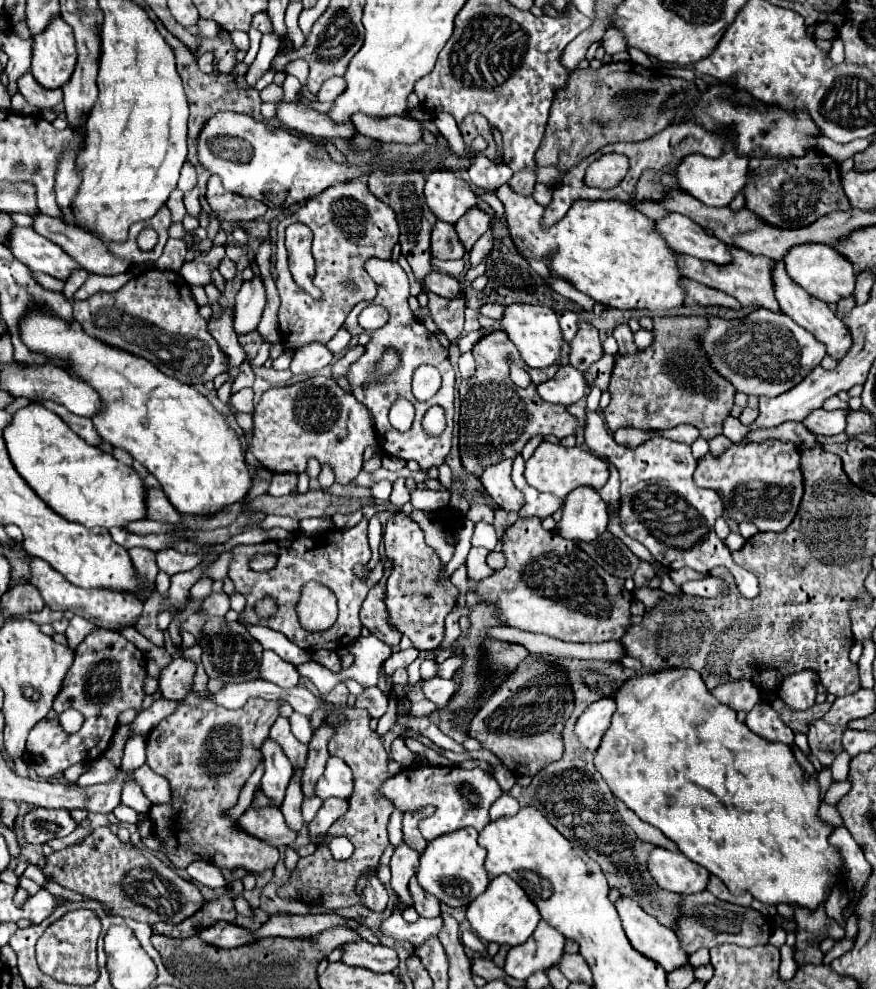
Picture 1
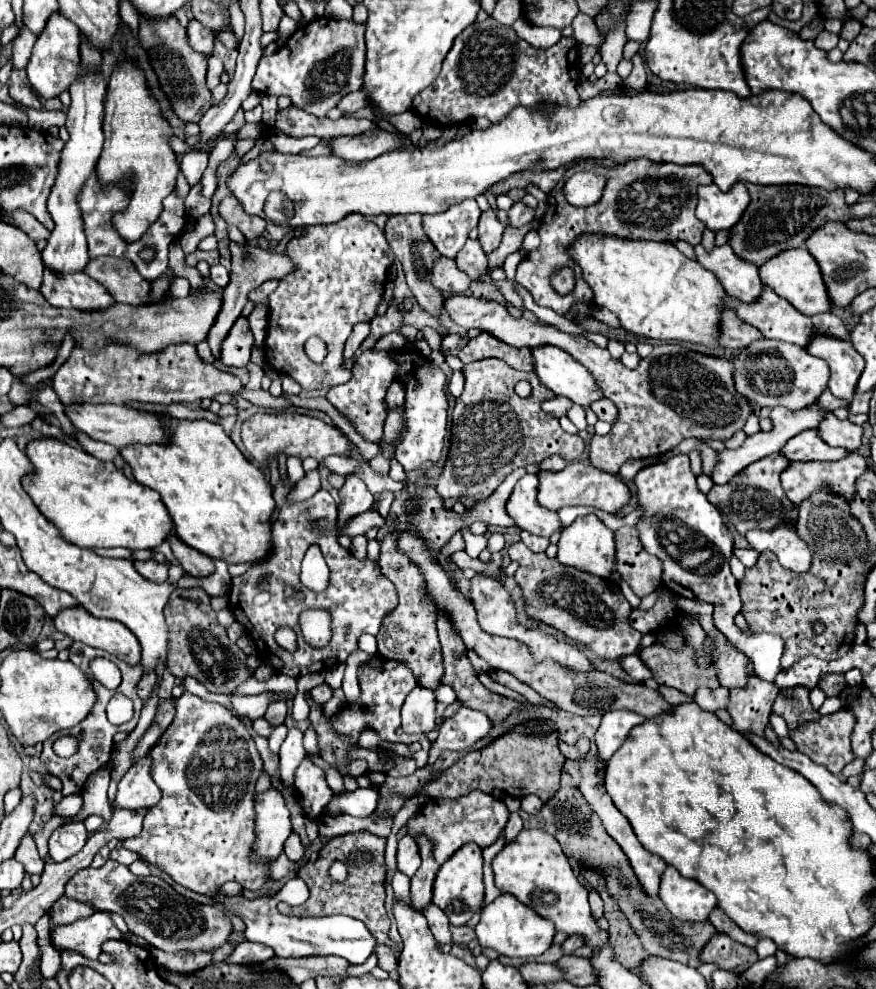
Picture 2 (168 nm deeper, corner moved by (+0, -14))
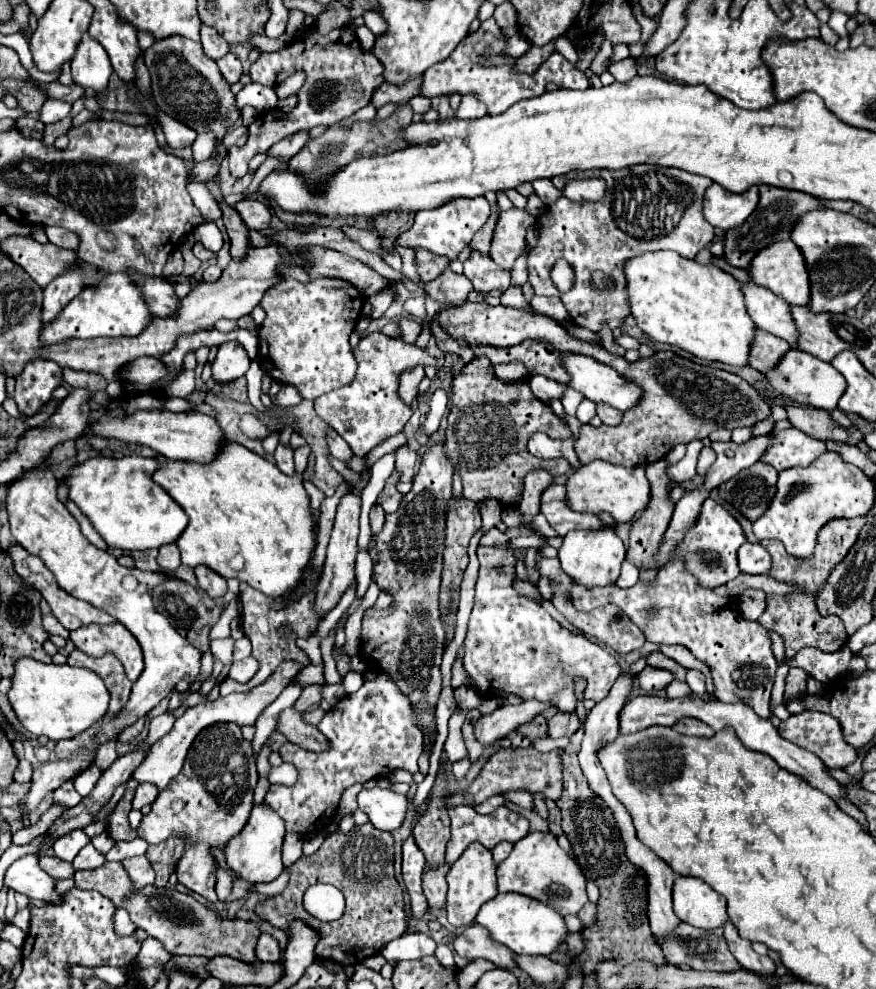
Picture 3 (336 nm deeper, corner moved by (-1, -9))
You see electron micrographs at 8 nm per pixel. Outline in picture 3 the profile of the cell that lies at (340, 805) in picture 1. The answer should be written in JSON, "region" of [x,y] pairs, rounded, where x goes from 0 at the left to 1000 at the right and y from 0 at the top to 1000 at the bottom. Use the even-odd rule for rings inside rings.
{"region":[[[517,815],[517,817],[513,817],[513,827],[515,827],[515,849],[510,851],[510,863],[508,863],[510,874],[519,872],[524,868],[524,863],[538,851],[549,851],[554,857],[561,859],[563,855],[567,855],[574,849],[590,851],[604,841],[604,831],[592,821],[586,821],[579,815],[570,815],[567,821],[563,821],[563,823],[545,823],[542,817],[538,817],[538,815]]]}

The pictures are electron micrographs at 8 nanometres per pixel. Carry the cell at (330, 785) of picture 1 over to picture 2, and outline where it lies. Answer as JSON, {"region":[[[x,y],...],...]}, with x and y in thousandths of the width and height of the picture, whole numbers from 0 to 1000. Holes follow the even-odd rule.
{"region":[[[425,796],[418,798],[406,798],[406,800],[395,800],[386,806],[379,806],[379,810],[374,812],[372,820],[379,822],[384,818],[404,824],[404,826],[422,826],[429,816],[432,816],[432,800]]]}

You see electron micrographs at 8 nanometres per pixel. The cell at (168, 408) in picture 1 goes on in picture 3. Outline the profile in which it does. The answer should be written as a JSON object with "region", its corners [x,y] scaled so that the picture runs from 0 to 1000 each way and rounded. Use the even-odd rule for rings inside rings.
{"region":[[[257,445],[248,457],[248,461],[236,467],[207,467],[188,463],[186,459],[177,461],[179,475],[175,477],[175,487],[182,489],[216,522],[216,530],[209,540],[202,544],[202,552],[207,556],[207,568],[211,572],[227,572],[234,570],[250,578],[255,584],[271,584],[282,588],[284,593],[298,597],[309,605],[318,605],[339,593],[346,574],[355,564],[355,556],[360,552],[357,540],[357,524],[353,518],[353,504],[344,491],[346,481],[328,481],[316,475],[314,469],[305,467],[303,463],[289,459],[280,451]],[[268,558],[275,558],[280,564],[280,572],[275,576],[261,574],[261,564]]]}

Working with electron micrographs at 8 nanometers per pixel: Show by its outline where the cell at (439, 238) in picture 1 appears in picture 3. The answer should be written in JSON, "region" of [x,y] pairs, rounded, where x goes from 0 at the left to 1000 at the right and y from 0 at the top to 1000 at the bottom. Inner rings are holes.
{"region":[[[513,271],[506,273],[501,281],[497,281],[494,285],[485,289],[485,295],[492,301],[497,301],[503,307],[515,307],[515,309],[529,307],[538,293],[540,293],[538,283],[533,283],[533,279],[529,277],[519,277]]]}

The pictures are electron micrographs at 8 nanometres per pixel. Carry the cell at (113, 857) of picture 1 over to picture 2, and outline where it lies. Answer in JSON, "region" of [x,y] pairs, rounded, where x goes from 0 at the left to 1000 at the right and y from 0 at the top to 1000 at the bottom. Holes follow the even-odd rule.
{"region":[[[123,869],[114,879],[100,877],[89,881],[75,895],[75,907],[105,913],[112,921],[135,923],[144,931],[148,943],[192,964],[244,962],[253,958],[265,943],[263,927],[249,915],[221,913],[219,909],[201,903],[199,897],[183,887],[158,887],[144,875],[128,869]]]}

